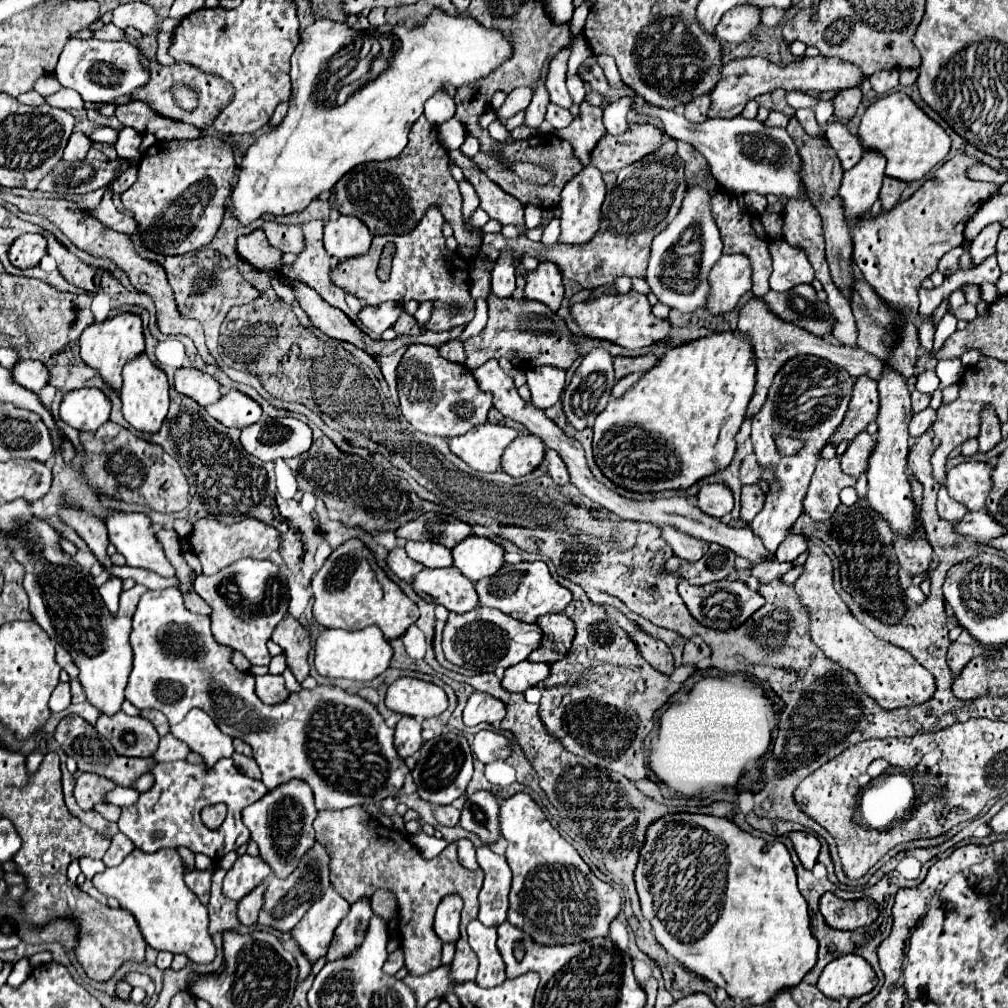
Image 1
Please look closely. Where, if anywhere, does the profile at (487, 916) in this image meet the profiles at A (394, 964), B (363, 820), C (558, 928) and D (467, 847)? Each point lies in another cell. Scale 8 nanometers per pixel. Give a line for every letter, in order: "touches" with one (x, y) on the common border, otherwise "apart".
A: apart
B: touches (479, 891)
C: touches (509, 885)
D: touches (476, 858)

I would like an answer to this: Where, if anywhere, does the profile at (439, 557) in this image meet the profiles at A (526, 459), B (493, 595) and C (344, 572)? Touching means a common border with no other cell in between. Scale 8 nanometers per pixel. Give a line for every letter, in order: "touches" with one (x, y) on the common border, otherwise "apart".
A: apart
B: apart
C: apart

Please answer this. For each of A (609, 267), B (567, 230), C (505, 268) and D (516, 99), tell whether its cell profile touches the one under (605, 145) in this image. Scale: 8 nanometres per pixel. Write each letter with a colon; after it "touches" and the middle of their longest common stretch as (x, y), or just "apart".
A: touches (642, 158)
B: touches (596, 167)
C: apart
D: apart

